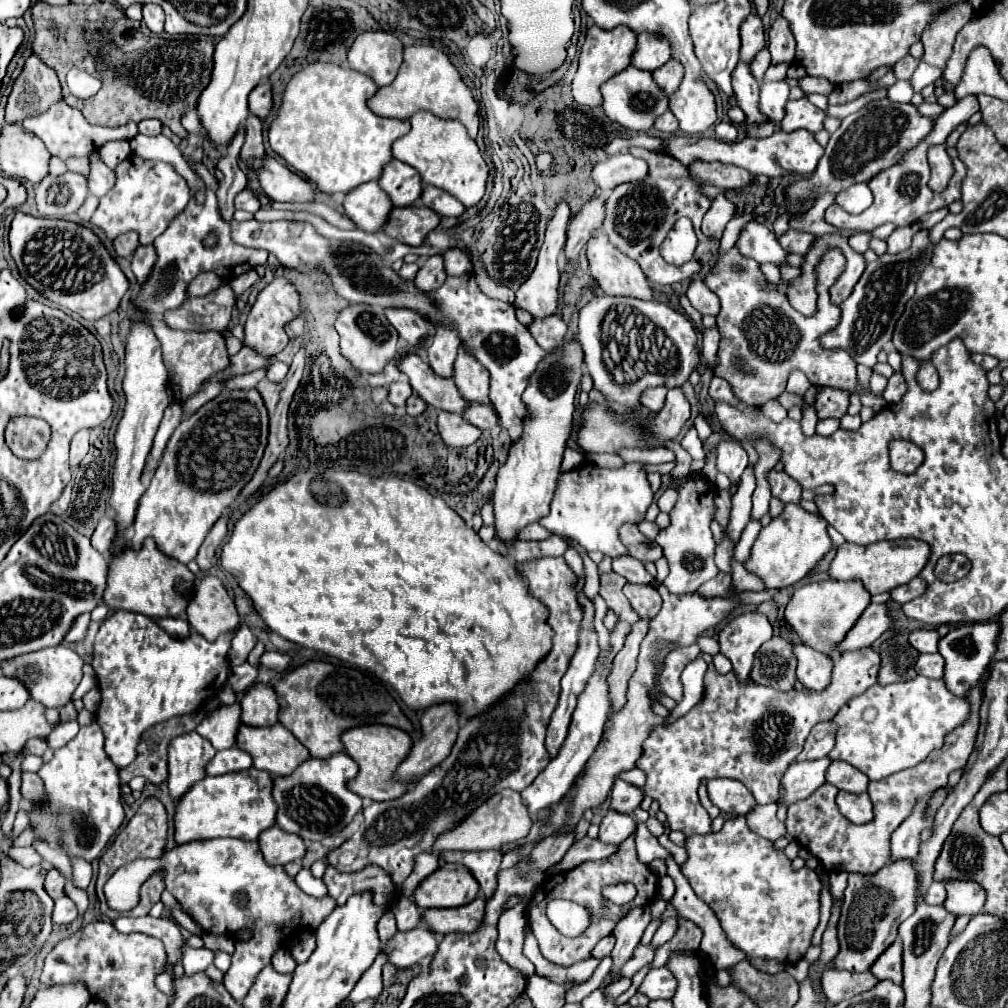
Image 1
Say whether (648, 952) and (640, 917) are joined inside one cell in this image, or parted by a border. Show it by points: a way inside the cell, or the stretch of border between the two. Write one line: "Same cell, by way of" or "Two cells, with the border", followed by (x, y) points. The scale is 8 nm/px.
Two cells, with the border (616, 975), (619, 968), (622, 968), (622, 965), (634, 954), (639, 944)

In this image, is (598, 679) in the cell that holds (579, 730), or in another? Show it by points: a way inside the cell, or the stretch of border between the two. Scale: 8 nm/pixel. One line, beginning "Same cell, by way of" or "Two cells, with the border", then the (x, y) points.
Same cell, by way of (596, 705)

